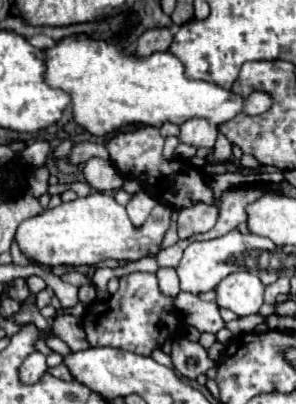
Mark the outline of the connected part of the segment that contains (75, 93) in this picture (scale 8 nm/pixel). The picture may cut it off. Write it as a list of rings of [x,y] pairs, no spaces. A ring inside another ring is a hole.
[[[74,34],[58,40],[56,46],[46,48],[44,54],[46,54],[44,58],[46,84],[70,94],[74,122],[80,128],[88,130],[92,136],[112,136],[130,126],[160,128],[160,124],[166,122],[180,126],[190,118],[206,118],[212,126],[218,126],[232,120],[244,106],[244,100],[238,94],[232,94],[230,90],[200,80],[188,80],[184,76],[184,64],[170,52],[154,52],[146,58],[140,58],[134,52],[126,52],[118,44],[106,40],[94,40],[88,34]]]

